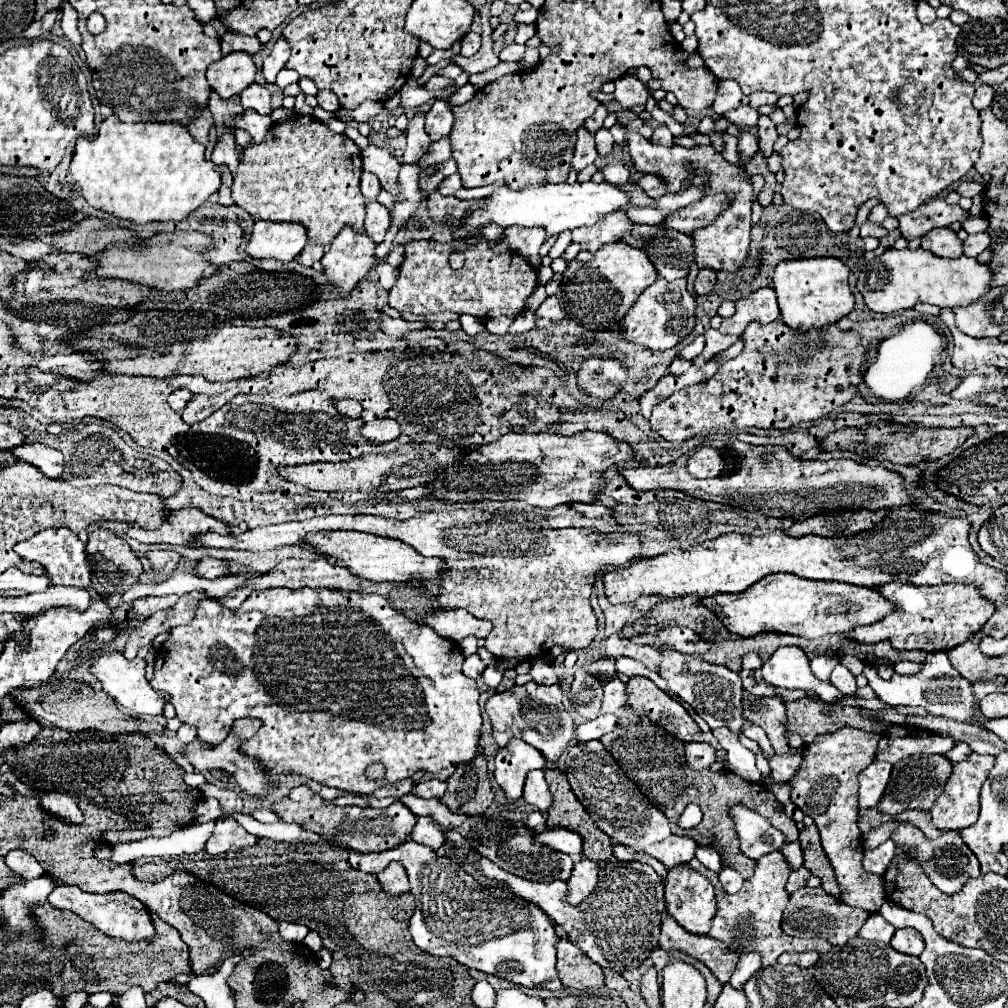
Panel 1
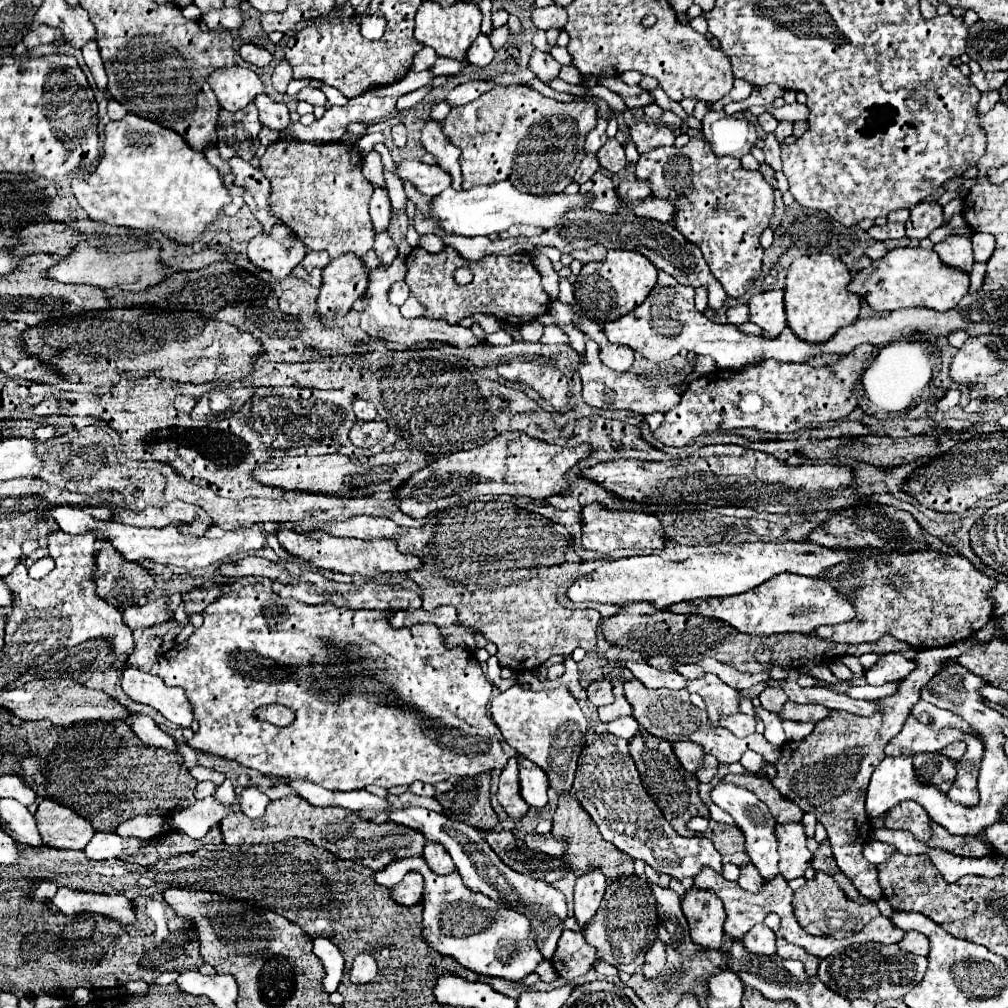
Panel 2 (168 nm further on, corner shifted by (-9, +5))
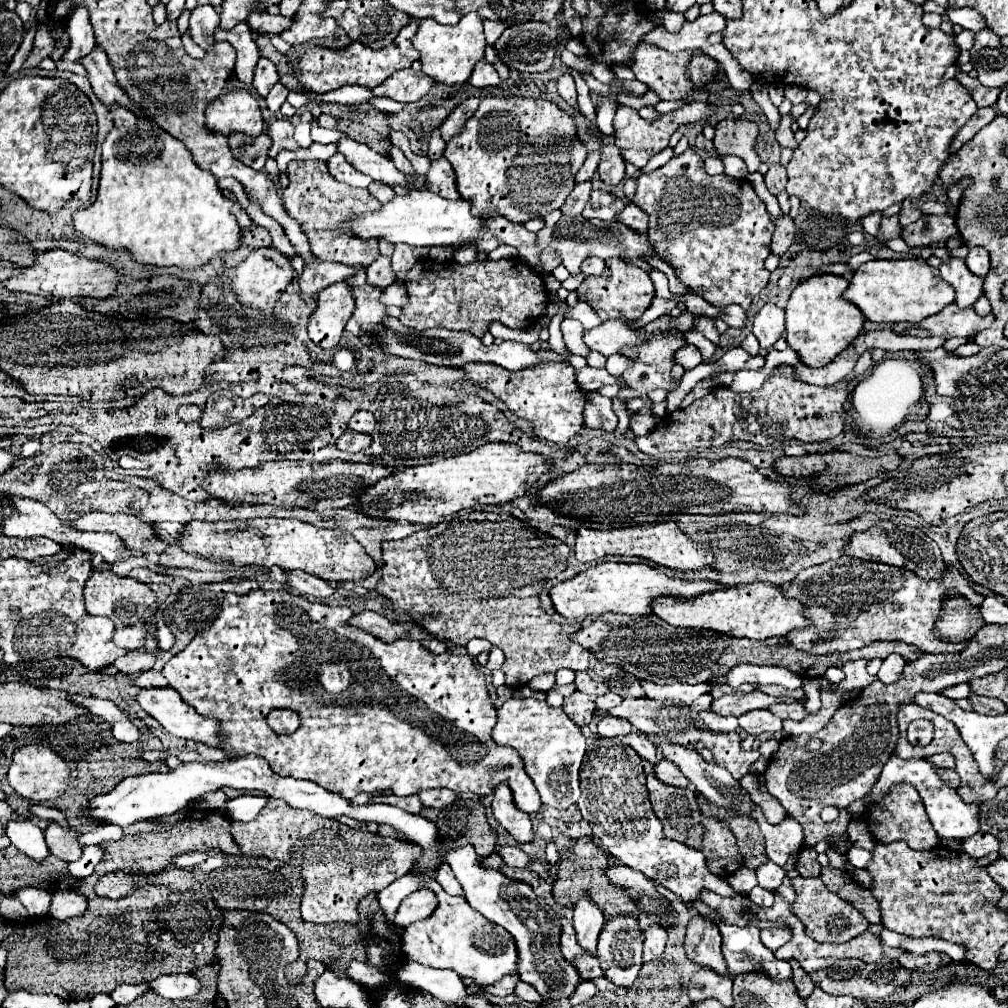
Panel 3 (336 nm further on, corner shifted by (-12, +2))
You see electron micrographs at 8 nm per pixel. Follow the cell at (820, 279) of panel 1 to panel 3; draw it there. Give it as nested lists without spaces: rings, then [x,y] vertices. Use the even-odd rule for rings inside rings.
[[[814,275],[802,281],[800,285],[796,285],[796,289],[792,291],[786,305],[786,341],[798,353],[804,365],[808,367],[828,365],[840,351],[844,351],[860,335],[864,325],[864,315],[856,305],[842,299],[842,293],[846,291],[846,287],[848,287],[848,281],[840,275]]]

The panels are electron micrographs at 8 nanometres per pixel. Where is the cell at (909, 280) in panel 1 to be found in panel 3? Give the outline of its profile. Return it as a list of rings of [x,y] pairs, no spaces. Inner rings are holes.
[[[874,259],[858,267],[848,289],[842,297],[856,307],[860,307],[862,315],[872,323],[888,323],[896,325],[900,321],[920,323],[922,319],[940,313],[946,305],[954,303],[954,289],[946,281],[942,281],[938,269],[930,267],[922,259],[900,259],[900,261],[884,261]]]

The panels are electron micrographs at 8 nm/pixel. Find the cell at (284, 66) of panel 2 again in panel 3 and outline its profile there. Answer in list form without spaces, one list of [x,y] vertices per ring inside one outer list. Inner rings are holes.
[[[282,83],[274,85],[272,91],[270,91],[270,95],[266,97],[266,105],[268,105],[268,109],[270,109],[272,113],[276,113],[276,111],[280,109],[280,105],[286,101],[286,95],[288,95],[288,89],[286,89]]]

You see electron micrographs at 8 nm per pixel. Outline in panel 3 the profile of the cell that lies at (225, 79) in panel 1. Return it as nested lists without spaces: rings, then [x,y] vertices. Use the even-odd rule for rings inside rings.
[[[244,89],[220,95],[206,109],[206,129],[226,137],[232,133],[258,137],[264,131],[264,121],[256,97]]]

